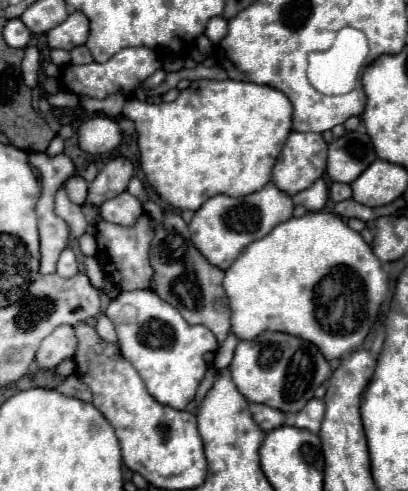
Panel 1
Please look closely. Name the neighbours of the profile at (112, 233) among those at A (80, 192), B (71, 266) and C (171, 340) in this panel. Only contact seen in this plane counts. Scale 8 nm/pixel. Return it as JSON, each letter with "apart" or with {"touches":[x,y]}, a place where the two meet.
{"A":"apart","B":"apart","C":{"touches":[135,289]}}

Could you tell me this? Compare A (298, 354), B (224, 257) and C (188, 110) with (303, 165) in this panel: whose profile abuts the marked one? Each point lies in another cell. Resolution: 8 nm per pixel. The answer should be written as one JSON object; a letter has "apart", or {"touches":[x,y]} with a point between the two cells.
{"A":"apart","B":{"touches":[279,189]},"C":{"touches":[279,155]}}

